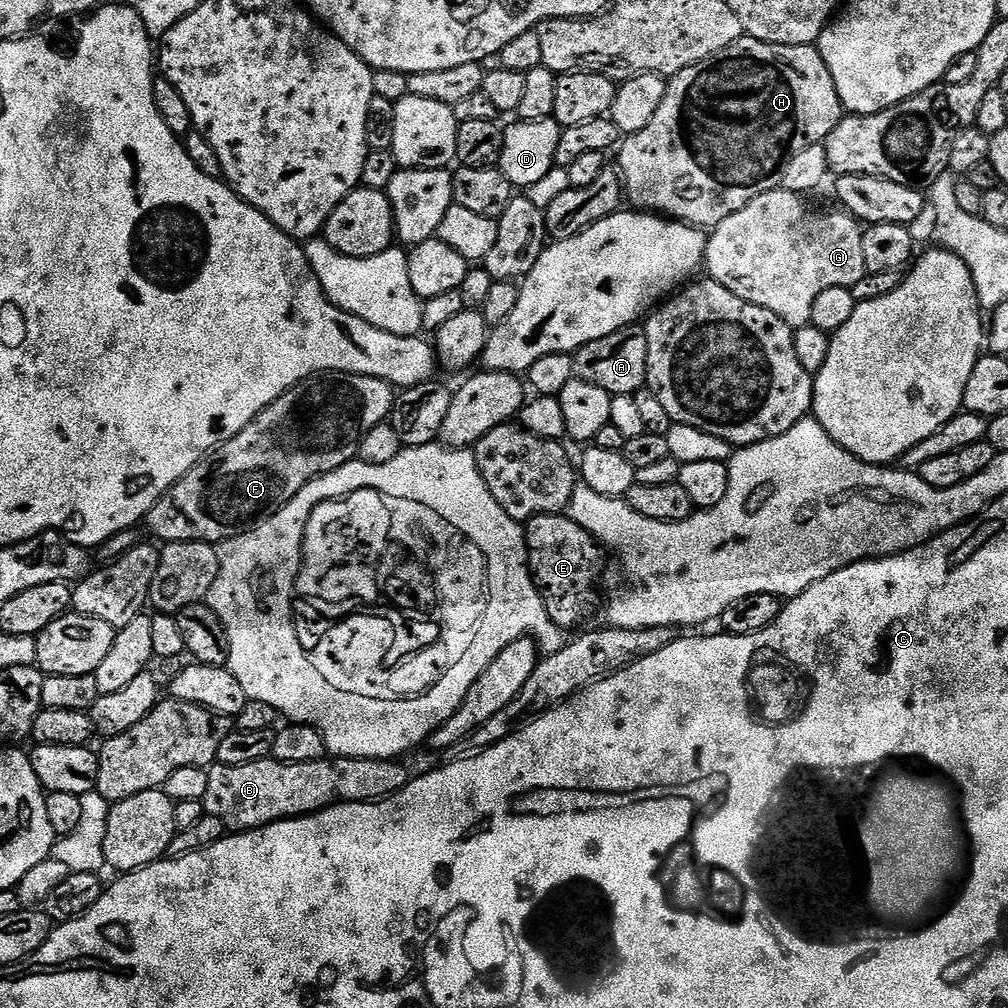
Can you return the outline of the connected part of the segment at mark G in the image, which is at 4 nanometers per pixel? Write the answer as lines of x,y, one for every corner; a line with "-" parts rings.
783,186
776,188
772,192
762,194
758,198
754,198
754,202
742,206
742,210
730,214
730,218
726,218
716,228
711,229
710,235
708,236
708,249
704,255
706,272
708,268
707,275
711,277
711,279
717,280
722,286
726,286
726,290
738,294
738,298
742,298
754,306
762,306
762,310
770,310
770,314
778,314
778,318
782,318
782,322
789,324
793,330
804,328
808,324
811,324
810,310
814,310
814,302
818,299
818,294
822,294
831,288
852,289
853,286
866,275
864,263
862,262
861,225
843,210
835,210
836,212
815,212
814,209
807,208
800,200
803,199
801,199
797,193
787,192

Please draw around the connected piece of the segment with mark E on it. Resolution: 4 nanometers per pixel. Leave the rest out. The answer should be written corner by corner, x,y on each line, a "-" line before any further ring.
542,514
527,521
524,528
524,547
528,558
528,571
532,573
532,581
536,583
546,614
550,614
550,618
561,630
576,627
579,629
579,624
591,614
592,607
596,604
596,592
592,587
604,572
605,549
567,514

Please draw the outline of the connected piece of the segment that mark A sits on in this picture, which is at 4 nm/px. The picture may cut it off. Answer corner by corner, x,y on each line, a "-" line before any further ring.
639,323
614,330
614,334
606,334
606,338
594,338
594,342
586,342
586,346
577,348
571,357
575,379
590,382
590,386
602,386
602,390
613,397
634,396
644,390
648,383
646,330

